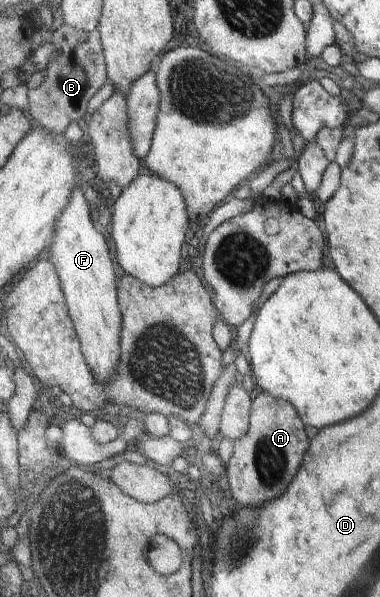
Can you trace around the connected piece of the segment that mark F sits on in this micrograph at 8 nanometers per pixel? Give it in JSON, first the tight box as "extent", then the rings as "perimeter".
{"extent":[50,186,122,391],"perimeter":[[[80,186],[75,188],[71,202],[55,228],[55,240],[50,253],[59,272],[63,292],[66,293],[70,316],[75,320],[75,328],[83,344],[83,354],[95,372],[95,380],[101,391],[107,391],[114,384],[118,378],[119,364],[122,363],[119,280],[109,250],[105,236],[93,226],[91,206],[85,200],[85,193]]]}

